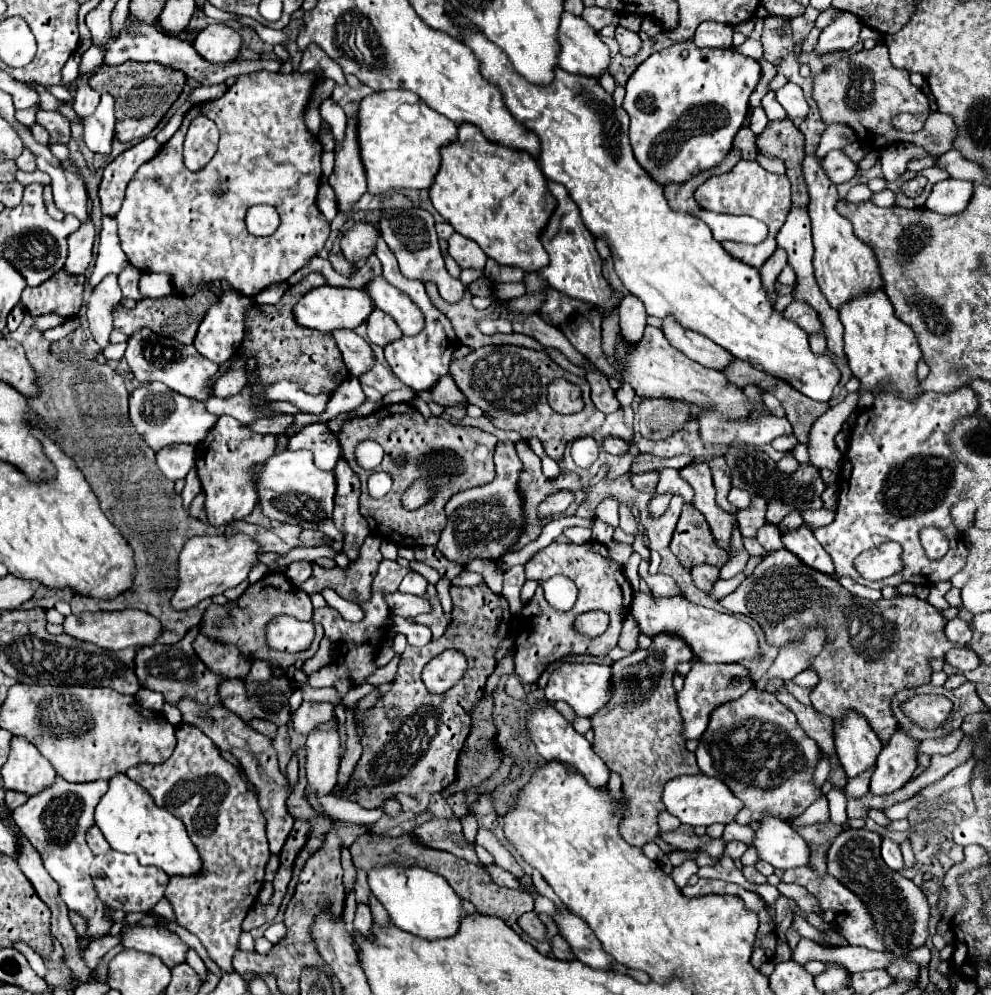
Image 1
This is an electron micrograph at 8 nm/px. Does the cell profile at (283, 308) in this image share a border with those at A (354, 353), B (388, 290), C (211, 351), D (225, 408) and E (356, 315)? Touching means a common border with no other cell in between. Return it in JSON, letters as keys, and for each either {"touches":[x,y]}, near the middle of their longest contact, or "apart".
{"A":{"touches":[341,354]},"B":"apart","C":{"touches":[244,328]},"D":{"touches":[251,395]},"E":{"touches":[300,323]}}

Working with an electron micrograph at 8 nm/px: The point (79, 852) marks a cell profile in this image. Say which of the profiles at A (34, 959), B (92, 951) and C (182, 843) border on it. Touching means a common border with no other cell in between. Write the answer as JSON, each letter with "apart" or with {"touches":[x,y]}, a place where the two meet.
{"A":"apart","B":{"touches":[102,935]},"C":{"touches":[98,802]}}

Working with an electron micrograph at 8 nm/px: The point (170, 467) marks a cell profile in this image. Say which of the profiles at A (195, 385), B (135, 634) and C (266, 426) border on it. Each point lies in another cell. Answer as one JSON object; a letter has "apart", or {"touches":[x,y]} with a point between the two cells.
{"A":"apart","B":"apart","C":"apart"}

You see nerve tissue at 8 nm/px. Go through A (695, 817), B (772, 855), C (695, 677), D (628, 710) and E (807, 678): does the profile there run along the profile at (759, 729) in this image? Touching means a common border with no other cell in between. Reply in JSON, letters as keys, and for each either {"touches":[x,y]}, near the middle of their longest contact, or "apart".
{"A":{"touches":[728,788]},"B":{"touches":[773,815]},"C":{"touches":[719,706]},"D":{"touches":[696,762]},"E":"apart"}

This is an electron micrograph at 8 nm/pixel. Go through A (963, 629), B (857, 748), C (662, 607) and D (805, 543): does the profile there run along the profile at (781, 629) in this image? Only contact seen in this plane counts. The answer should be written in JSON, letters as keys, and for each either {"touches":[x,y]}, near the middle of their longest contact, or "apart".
{"A":{"touches":[947,638]},"B":{"touches":[864,716]},"C":{"touches":[732,613]},"D":{"touches":[805,564]}}

